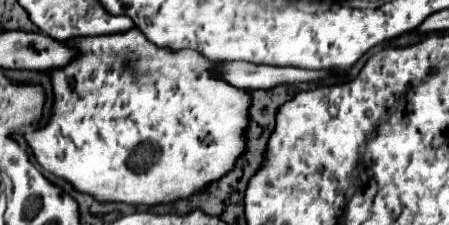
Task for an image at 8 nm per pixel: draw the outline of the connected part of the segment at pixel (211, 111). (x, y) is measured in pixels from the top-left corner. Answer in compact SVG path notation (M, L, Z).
M132 27L132 31L124 33L112 33L112 35L96 35L96 37L76 37L70 41L64 41L68 47L76 49L78 55L60 69L50 69L48 77L52 81L52 93L54 93L54 105L50 119L44 125L38 125L30 133L42 133L42 135L26 135L26 143L30 145L36 161L46 169L48 173L68 181L76 191L92 195L98 203L126 203L126 205L144 205L144 207L156 207L162 203L176 203L180 199L188 199L194 193L202 193L210 183L222 179L226 173L230 173L236 167L238 157L242 157L248 151L246 143L246 131L250 123L250 105L252 105L252 91L250 89L238 89L224 79L214 79L214 69L218 61L208 61L196 51L164 51L152 45L140 29Z

